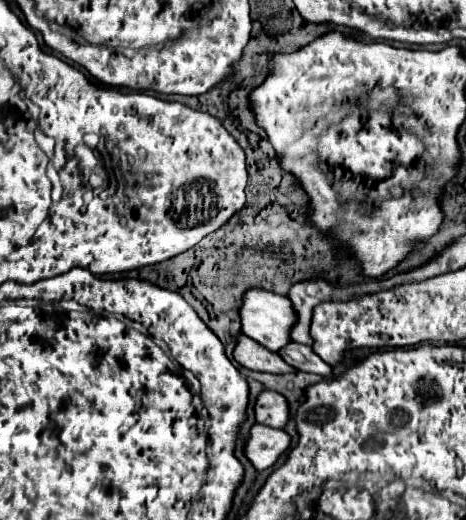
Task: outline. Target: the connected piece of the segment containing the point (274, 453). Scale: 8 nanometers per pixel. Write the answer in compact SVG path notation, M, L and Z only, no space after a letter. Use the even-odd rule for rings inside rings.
M255 424L245 446L245 456L257 470L271 468L277 458L291 446L291 436L285 430Z

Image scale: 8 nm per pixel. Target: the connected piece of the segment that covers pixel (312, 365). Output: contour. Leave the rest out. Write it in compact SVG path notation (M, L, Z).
M291 342L287 344L287 348L283 348L283 352L279 354L287 364L291 364L293 368L301 370L301 372L311 372L311 374L319 374L323 378L331 378L333 376L333 368L323 362L311 348Z

